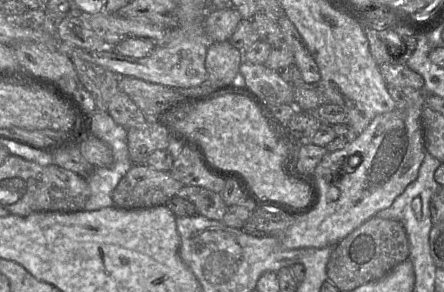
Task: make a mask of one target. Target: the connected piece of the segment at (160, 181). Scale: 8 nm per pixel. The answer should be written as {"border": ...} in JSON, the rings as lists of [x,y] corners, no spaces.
{"border":[[[146,163],[133,164],[112,193],[114,205],[142,209],[166,205],[184,186],[170,172],[158,171]]]}

